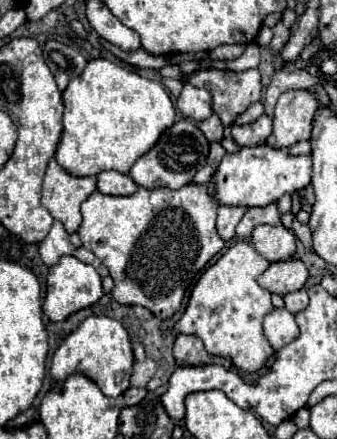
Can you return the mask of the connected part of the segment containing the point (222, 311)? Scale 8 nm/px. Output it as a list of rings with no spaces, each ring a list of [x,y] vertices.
[[[251,242],[233,244],[199,278],[191,292],[185,314],[175,324],[175,332],[197,334],[209,354],[231,358],[241,370],[259,370],[275,352],[261,326],[263,316],[273,310],[271,294],[257,284],[257,278],[267,270],[267,266],[269,262],[253,248]]]

